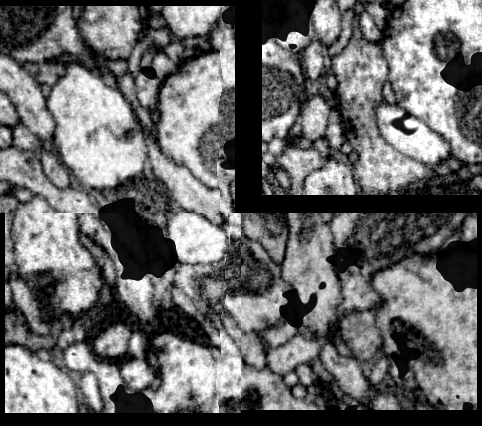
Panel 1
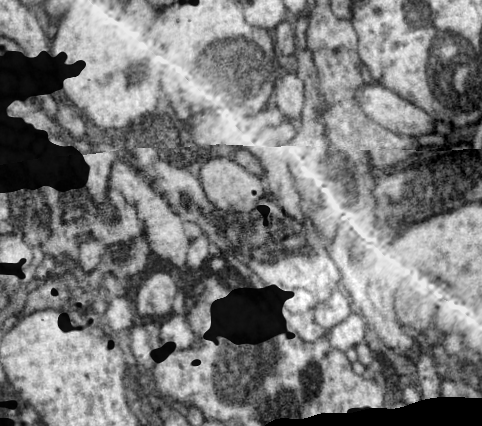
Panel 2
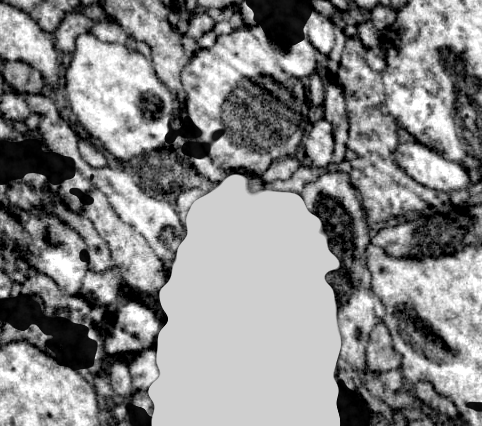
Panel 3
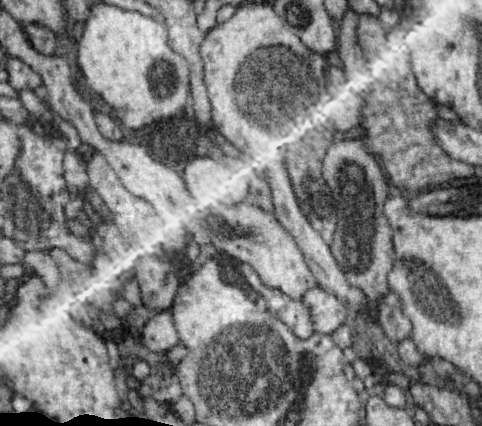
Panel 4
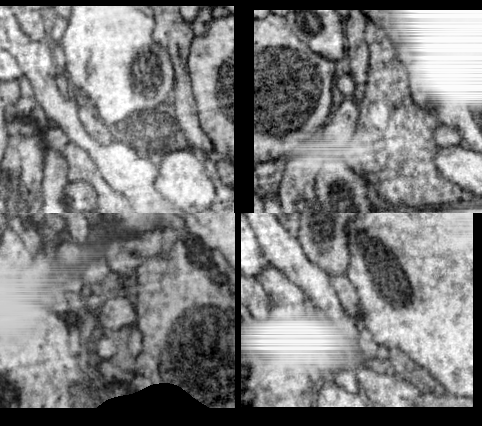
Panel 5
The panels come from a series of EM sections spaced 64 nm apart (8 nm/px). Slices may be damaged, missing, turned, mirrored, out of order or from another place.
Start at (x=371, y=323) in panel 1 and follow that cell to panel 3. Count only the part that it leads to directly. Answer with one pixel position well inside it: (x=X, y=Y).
(x=382, y=357)

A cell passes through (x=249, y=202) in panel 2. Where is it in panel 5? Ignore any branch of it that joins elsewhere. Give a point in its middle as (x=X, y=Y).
(x=181, y=179)

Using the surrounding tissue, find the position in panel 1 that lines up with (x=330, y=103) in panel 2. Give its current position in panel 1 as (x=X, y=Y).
(x=357, y=130)

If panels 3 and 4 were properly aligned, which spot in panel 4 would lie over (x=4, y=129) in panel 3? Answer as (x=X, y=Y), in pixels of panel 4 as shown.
(x=18, y=96)

